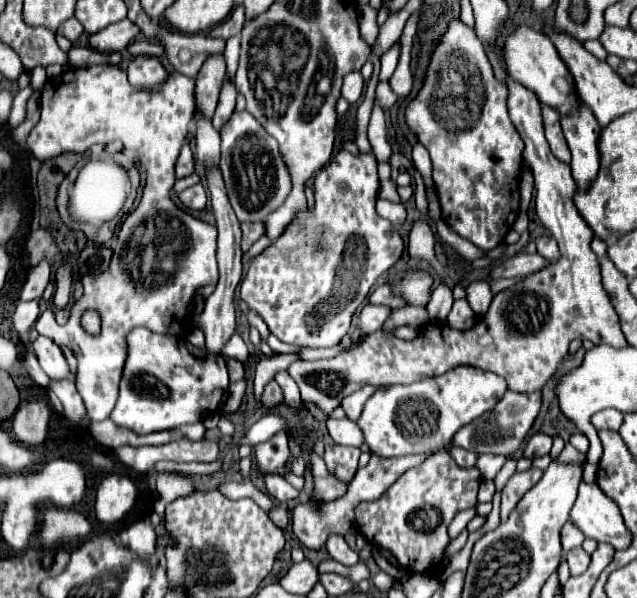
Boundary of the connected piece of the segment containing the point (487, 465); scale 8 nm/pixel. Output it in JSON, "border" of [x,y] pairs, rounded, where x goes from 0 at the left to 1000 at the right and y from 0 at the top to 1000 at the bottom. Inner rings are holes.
{"border":[[[750,761],[750,771],[747,771],[747,781],[754,784],[757,798],[772,804],[779,798],[779,791],[785,788],[785,781],[791,778],[794,764],[782,764],[782,761]]]}

